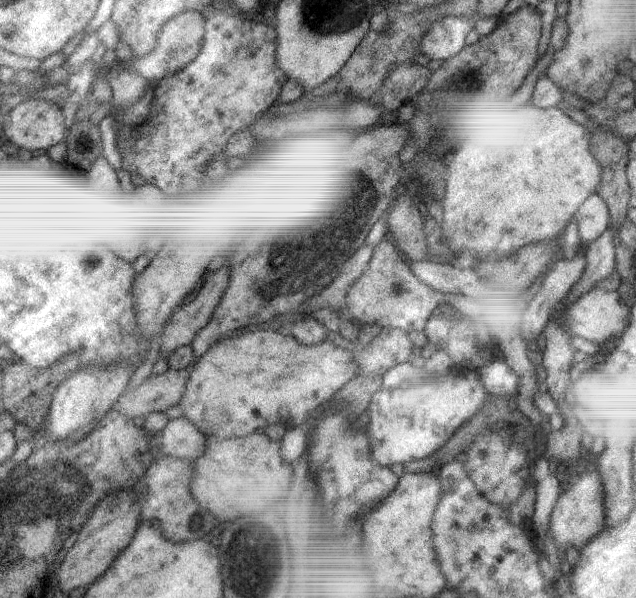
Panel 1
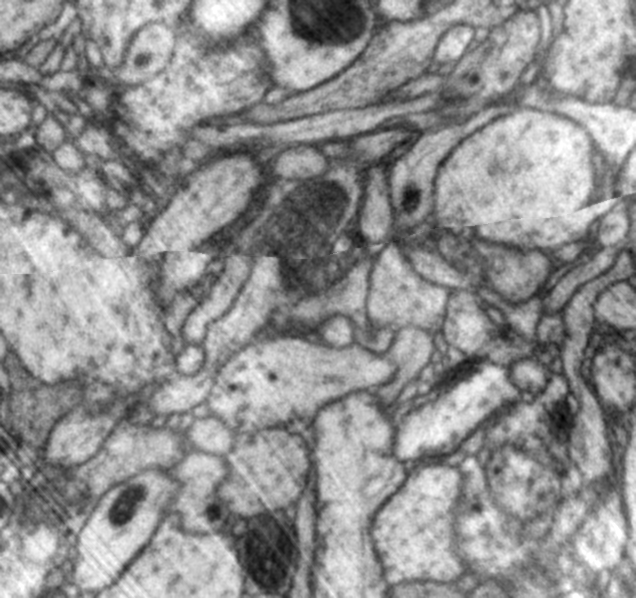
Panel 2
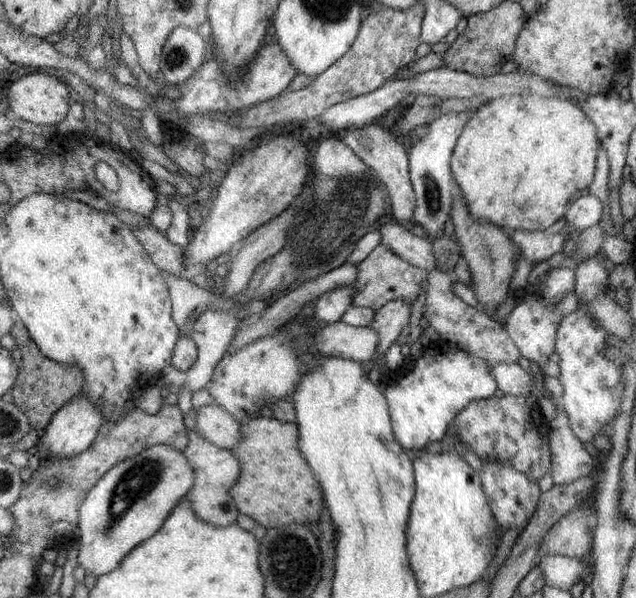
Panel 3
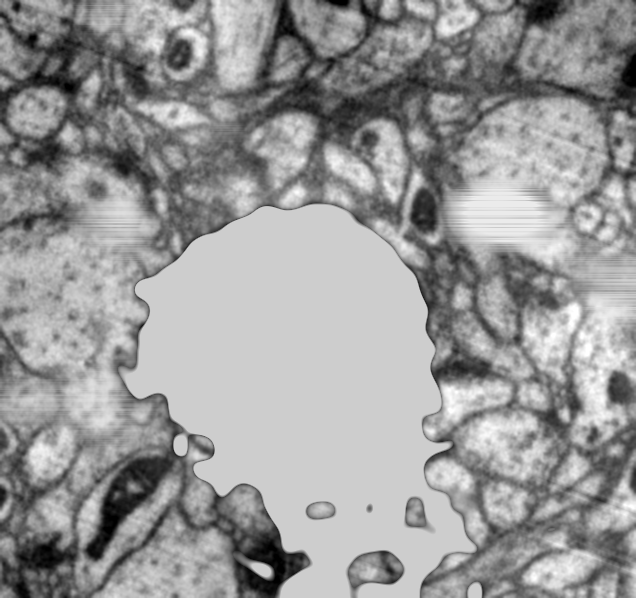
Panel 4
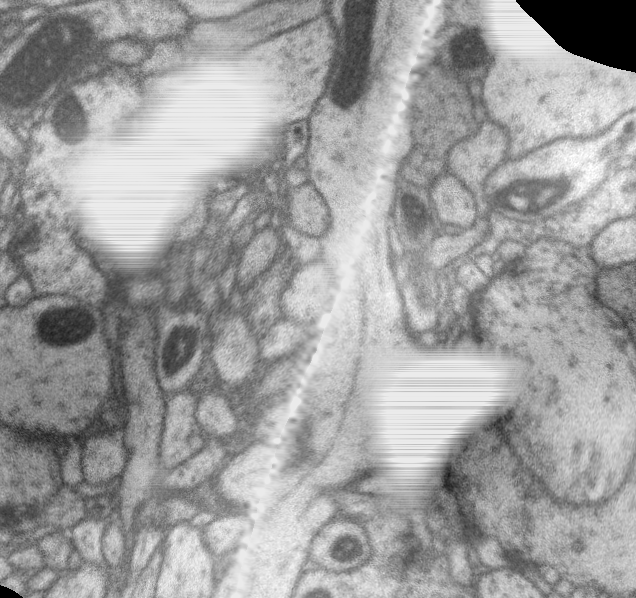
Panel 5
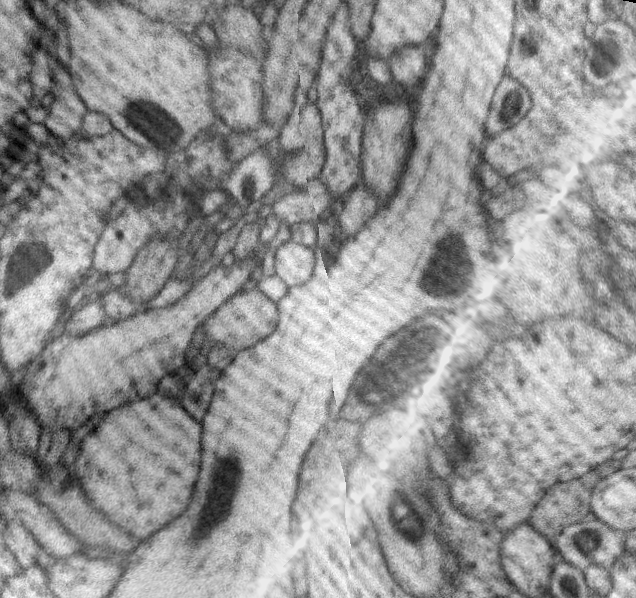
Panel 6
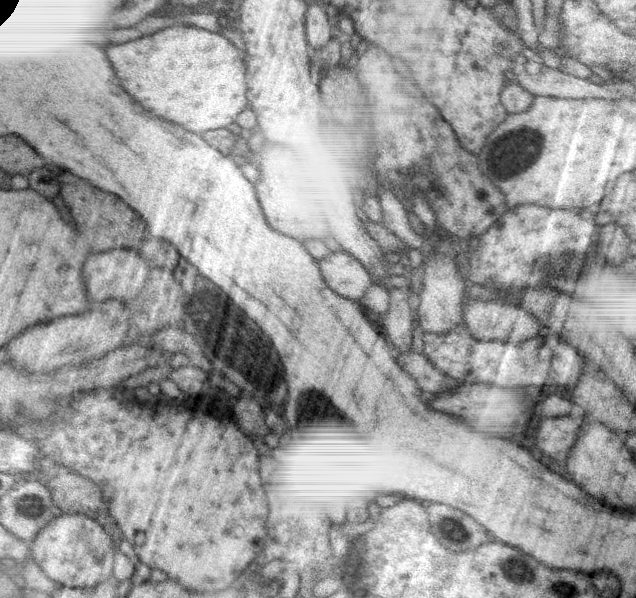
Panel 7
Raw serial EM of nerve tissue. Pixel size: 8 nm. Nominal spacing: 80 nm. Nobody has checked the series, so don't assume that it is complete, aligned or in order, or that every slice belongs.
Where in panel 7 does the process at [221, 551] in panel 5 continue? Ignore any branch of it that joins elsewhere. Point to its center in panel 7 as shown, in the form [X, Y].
[555, 435]

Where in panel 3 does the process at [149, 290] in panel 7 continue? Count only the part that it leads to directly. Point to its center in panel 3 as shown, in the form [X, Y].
[219, 428]

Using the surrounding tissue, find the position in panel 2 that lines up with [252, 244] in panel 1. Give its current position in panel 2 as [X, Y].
[222, 249]

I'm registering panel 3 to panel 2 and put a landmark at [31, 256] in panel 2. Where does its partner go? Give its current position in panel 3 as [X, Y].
[78, 245]

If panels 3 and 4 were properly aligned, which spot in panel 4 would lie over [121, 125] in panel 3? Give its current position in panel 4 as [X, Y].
[116, 134]

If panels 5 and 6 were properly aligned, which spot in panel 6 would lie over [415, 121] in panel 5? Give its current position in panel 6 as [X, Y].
[315, 446]

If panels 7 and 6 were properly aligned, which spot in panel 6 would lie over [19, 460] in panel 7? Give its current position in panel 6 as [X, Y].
[536, 558]

